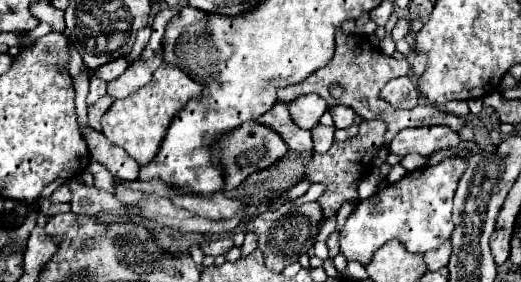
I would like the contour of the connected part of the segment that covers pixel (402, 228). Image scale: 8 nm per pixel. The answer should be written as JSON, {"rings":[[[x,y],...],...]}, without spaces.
{"rings":[[[447,158],[437,166],[427,166],[405,174],[399,182],[379,188],[371,198],[361,200],[341,228],[341,254],[347,260],[367,264],[377,248],[387,240],[399,240],[409,252],[425,254],[437,250],[451,238],[455,224],[451,222],[453,194],[465,172],[463,158]]]}

